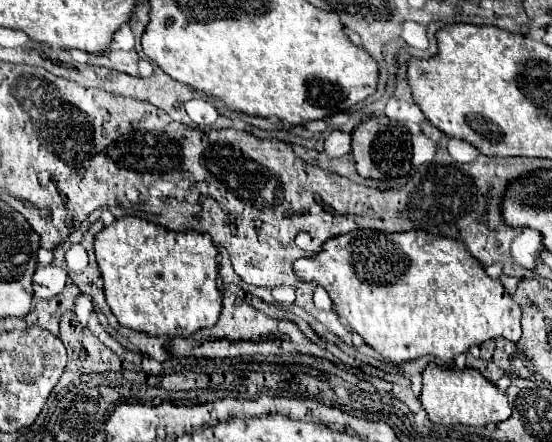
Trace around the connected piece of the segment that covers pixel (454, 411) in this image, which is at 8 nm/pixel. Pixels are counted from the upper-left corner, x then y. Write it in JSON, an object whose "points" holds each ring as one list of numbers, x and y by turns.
{"points":[[430,362,422,372,424,384,420,394,420,404,426,410,428,418,434,424,468,424,468,426,486,426,490,422,498,424,508,420,512,414,508,398,492,382,488,382,482,372,474,368,448,370,436,362]]}

